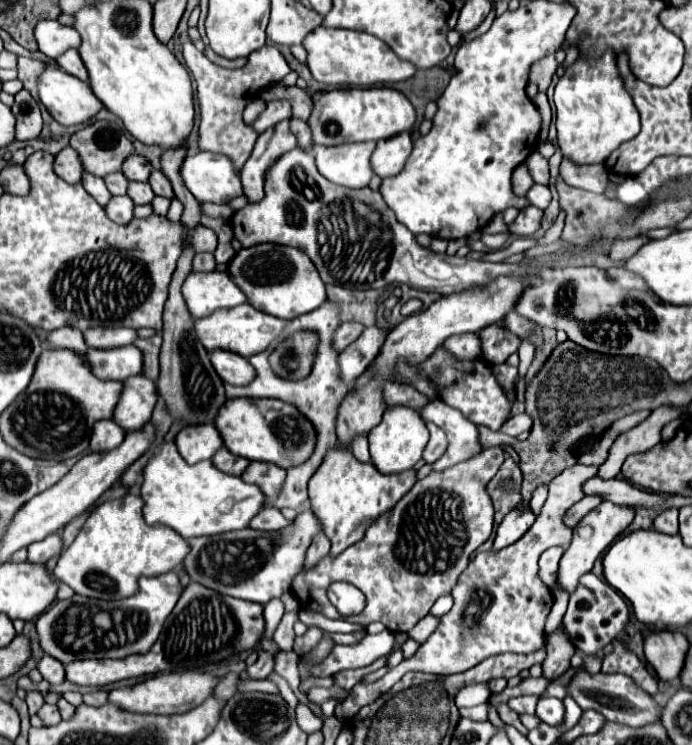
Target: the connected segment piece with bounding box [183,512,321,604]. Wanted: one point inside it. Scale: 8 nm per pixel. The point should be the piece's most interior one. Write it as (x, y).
(249, 564)

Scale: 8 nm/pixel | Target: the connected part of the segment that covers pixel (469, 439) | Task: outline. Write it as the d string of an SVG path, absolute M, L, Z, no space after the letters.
M439 398L429 400L423 408L419 408L419 414L425 422L435 422L441 430L445 430L449 438L449 452L445 452L437 462L431 464L433 470L441 472L445 468L451 468L457 462L463 462L481 450L477 442L477 428L469 420L465 420L461 412L449 408Z

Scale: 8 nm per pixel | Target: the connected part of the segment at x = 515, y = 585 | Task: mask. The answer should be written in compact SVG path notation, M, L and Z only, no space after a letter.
M577 464L555 476L549 484L549 498L541 510L541 516L527 530L527 534L499 552L477 554L475 560L471 560L465 572L459 576L459 582L451 592L455 598L453 608L441 618L439 628L429 636L429 640L421 644L411 658L403 660L397 668L393 668L375 684L357 684L351 690L351 696L347 696L335 708L335 716L339 720L349 720L363 706L375 702L381 694L385 694L397 680L400 680L401 674L409 670L449 676L465 672L479 664L483 658L495 654L529 654L539 650L545 640L543 626L553 604L553 594L537 576L537 560L551 546L559 544L567 548L571 544L571 528L563 524L563 514L567 512L567 508L571 508L585 496L581 484L585 484L585 480L593 478L595 474L595 466Z

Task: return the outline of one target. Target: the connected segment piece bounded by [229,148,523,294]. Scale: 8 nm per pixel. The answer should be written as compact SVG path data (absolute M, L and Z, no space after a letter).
M301 148L283 154L273 164L273 168L269 168L269 174L265 178L265 198L259 200L259 204L247 204L245 208L237 210L229 222L233 226L235 238L243 244L243 248L261 242L299 248L311 258L325 284L335 284L353 290L369 290L369 288L379 290L389 284L407 284L411 288L425 290L425 292L451 294L451 292L465 290L471 284L485 284L499 274L517 274L523 270L517 264L493 264L483 260L469 260L469 258L459 258L457 254L449 256L447 252L433 252L429 248L419 246L415 234L411 234L401 222L397 222L393 210L385 204L383 196L377 190L371 188L351 190L329 182L315 168L313 154Z

